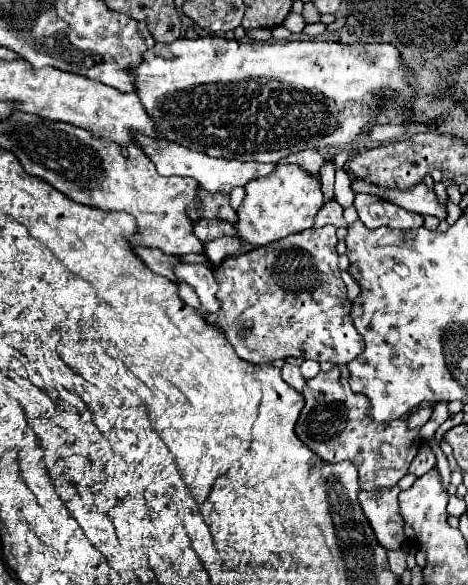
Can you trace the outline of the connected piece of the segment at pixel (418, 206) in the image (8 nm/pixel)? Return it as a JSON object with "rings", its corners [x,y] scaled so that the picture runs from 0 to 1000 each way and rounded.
{"rings":[[[754,306],[750,323],[759,330],[788,330],[788,333],[801,333],[810,340],[823,340],[823,344],[844,347],[878,364],[925,368],[942,378],[955,374],[955,354],[938,347],[929,323],[917,323],[908,313],[895,313],[870,326],[857,326],[857,323],[823,323],[823,320],[797,316],[780,306]]]}

